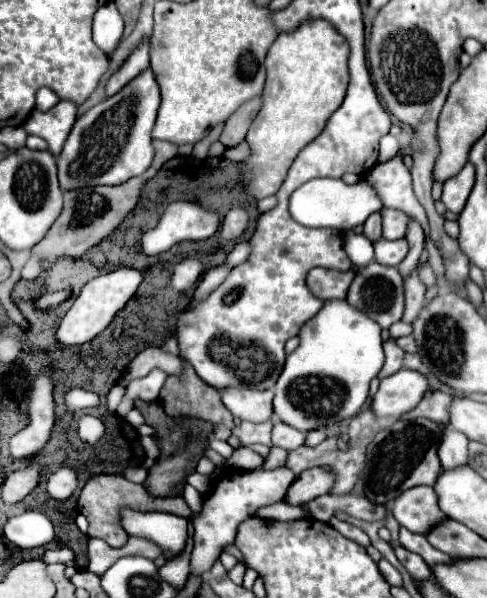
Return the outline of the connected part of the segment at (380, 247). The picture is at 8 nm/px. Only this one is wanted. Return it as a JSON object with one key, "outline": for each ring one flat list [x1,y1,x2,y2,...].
{"outline":[[402,238,402,240,378,240,374,244,376,248,376,262,382,262,382,264,388,264,388,266,398,266,400,260,408,254,408,242]]}

